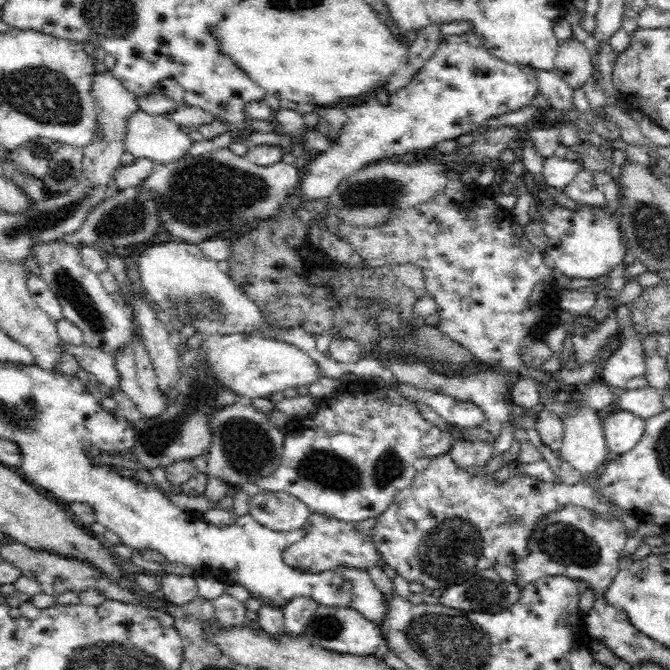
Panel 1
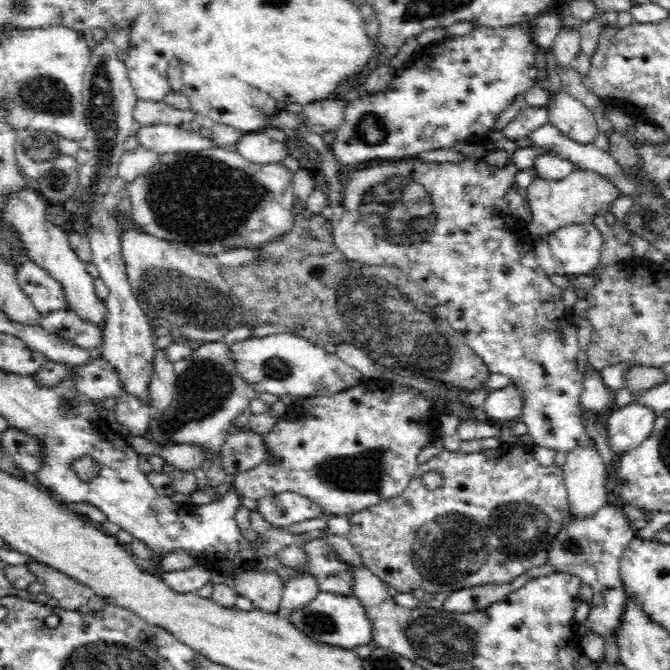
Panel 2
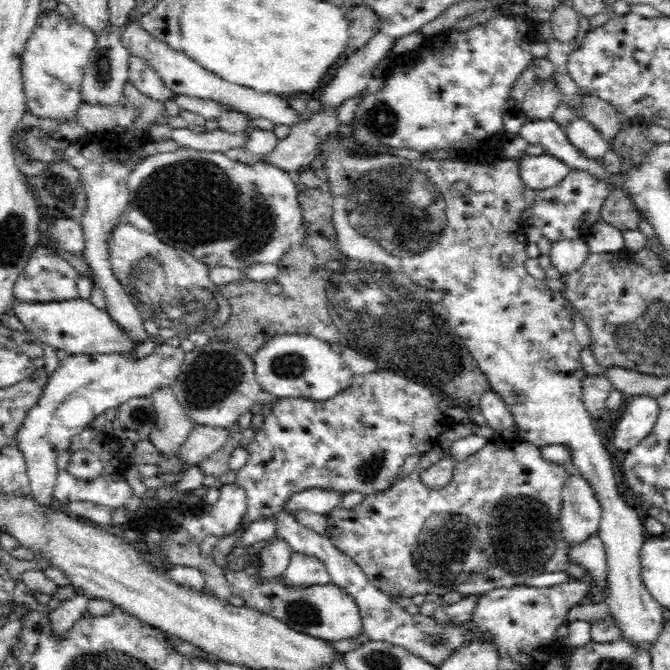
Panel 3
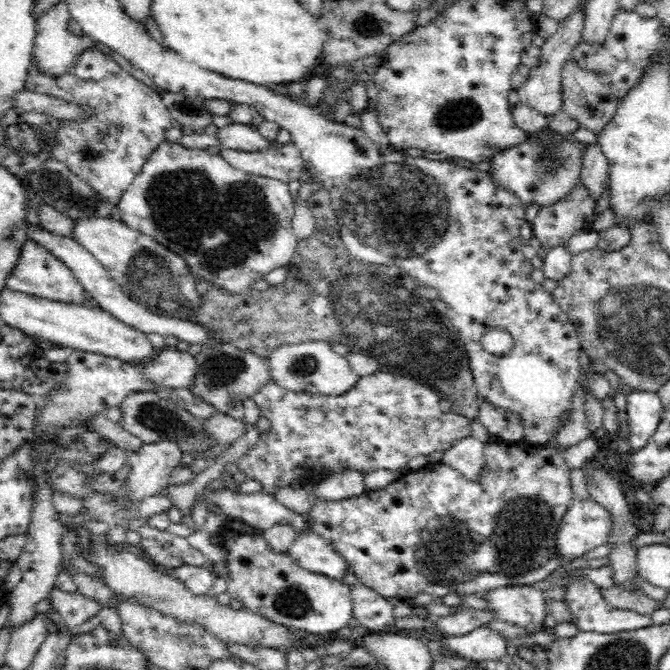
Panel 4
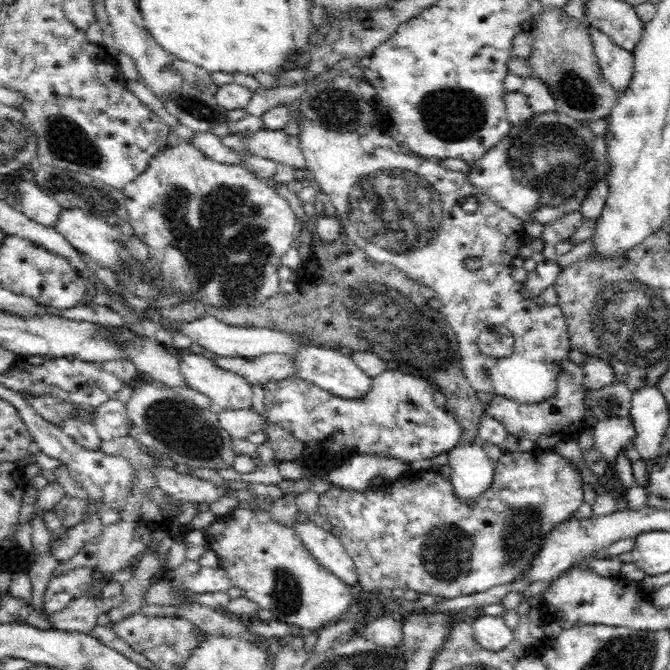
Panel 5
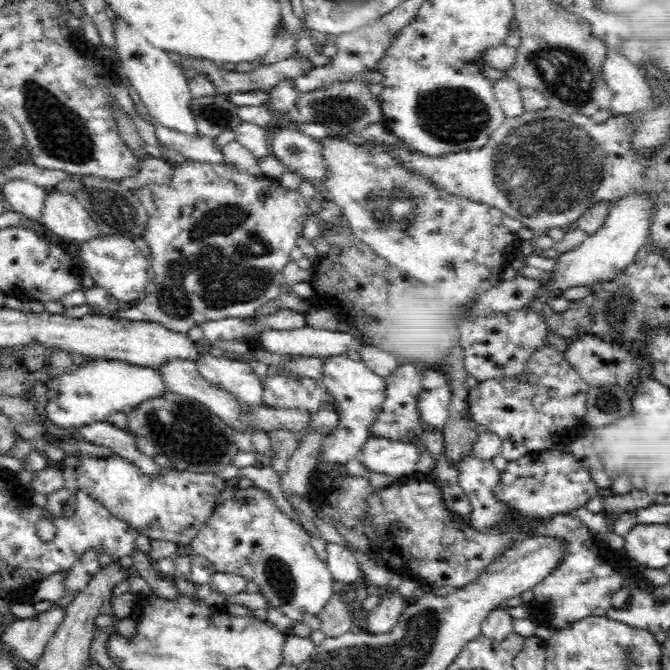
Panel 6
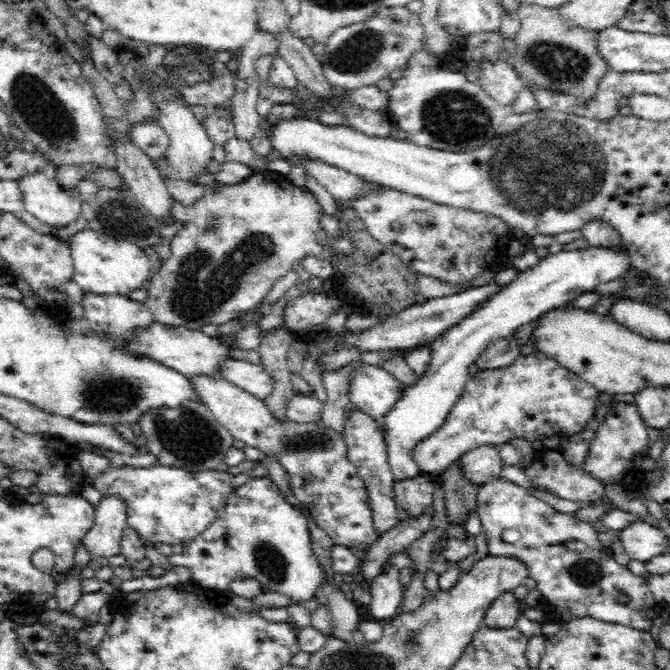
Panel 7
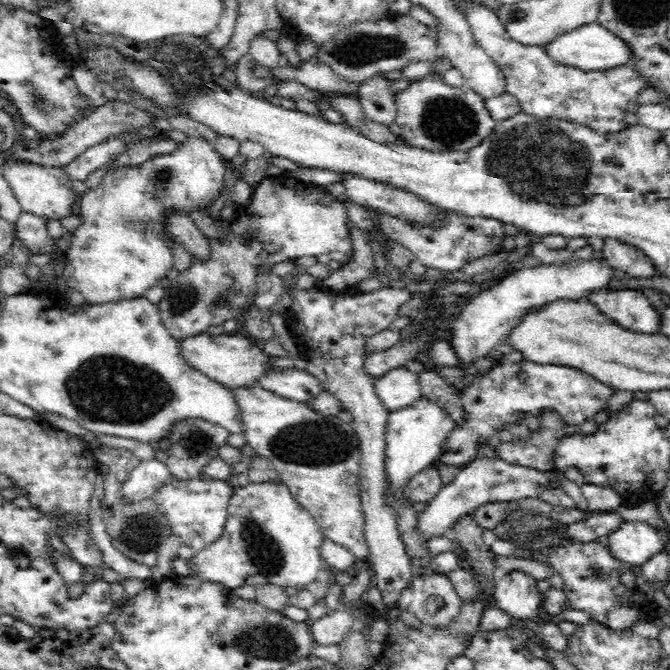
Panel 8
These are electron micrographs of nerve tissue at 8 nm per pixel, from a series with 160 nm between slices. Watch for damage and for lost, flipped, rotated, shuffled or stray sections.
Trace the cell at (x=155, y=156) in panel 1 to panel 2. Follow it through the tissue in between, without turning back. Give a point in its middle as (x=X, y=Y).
(x=163, y=139)

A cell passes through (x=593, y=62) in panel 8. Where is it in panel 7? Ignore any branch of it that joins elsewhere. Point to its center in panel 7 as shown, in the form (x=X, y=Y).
(x=626, y=52)

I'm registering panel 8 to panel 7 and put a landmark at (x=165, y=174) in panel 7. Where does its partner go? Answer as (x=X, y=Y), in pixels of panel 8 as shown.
(x=173, y=176)

